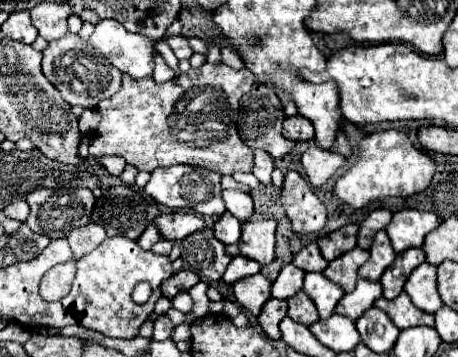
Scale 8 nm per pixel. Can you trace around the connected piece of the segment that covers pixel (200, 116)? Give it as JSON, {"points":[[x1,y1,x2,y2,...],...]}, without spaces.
{"points":[[205,61,195,73,181,77,181,83,171,79,159,85,153,77,131,79,123,75,121,89,97,105,101,121,91,135,89,155,119,155,139,171,187,163,211,169,219,175,249,173,253,167,253,151,243,145,235,117,241,97,249,93,255,83,251,71,235,71,225,63,213,65]]}

